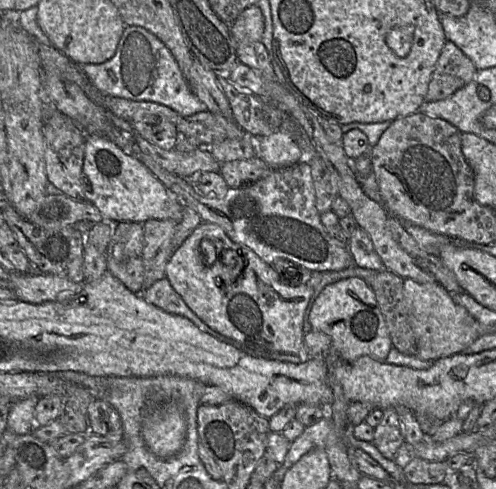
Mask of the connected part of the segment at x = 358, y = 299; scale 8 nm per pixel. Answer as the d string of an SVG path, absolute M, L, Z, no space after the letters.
M346 278L325 286L313 303L309 322L312 330L330 337L332 346L346 362L361 356L384 361L392 347L374 292L362 278Z

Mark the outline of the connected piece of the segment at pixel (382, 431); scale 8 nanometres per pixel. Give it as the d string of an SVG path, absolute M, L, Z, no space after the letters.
M394 408L383 409L383 417L374 428L373 444L384 457L393 459L404 442L403 427L396 411Z

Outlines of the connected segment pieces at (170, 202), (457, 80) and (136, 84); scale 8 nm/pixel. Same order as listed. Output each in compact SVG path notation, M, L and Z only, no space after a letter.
M96 134L86 135L82 174L86 185L86 200L94 204L101 212L104 221L110 223L136 222L144 224L147 220L175 220L183 216L185 205L177 196L151 173L134 155L125 153L118 145L106 137Z
M446 41L432 73L425 101L441 101L468 85L477 68L453 42Z
M126 26L111 59L101 64L84 64L82 69L95 87L104 94L158 103L181 116L207 111L206 105L192 91L169 48L143 27Z

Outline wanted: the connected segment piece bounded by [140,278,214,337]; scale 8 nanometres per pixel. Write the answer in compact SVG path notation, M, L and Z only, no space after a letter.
M167 278L160 279L149 288L144 289L140 296L149 304L175 315L180 315L190 320L201 331L214 337L214 330L207 326L186 305L182 297L173 289Z

